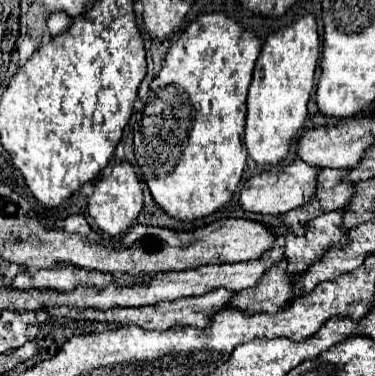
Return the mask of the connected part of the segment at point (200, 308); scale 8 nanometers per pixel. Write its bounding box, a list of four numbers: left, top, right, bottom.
[44,288,236,330]

